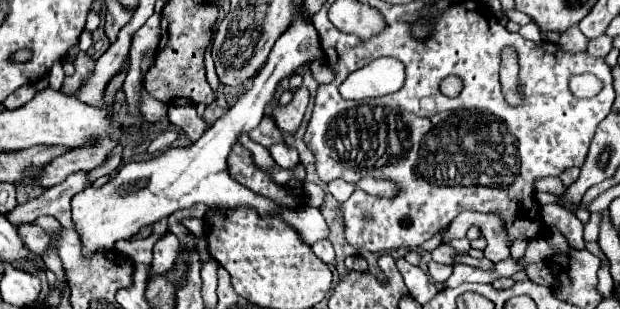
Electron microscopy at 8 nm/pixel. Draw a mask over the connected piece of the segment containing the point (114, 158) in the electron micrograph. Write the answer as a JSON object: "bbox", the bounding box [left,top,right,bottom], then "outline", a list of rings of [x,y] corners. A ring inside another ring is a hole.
{"bbox":[90,145,124,181],"outline":[[[124,145],[120,147],[116,147],[108,157],[106,157],[106,161],[98,167],[98,169],[94,169],[92,173],[90,173],[90,181],[96,181],[98,177],[102,177],[102,175],[112,175],[118,167],[120,167],[120,163],[122,163],[122,153],[124,153]]]}

